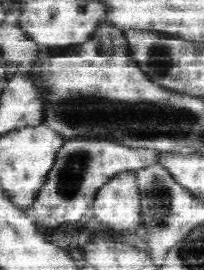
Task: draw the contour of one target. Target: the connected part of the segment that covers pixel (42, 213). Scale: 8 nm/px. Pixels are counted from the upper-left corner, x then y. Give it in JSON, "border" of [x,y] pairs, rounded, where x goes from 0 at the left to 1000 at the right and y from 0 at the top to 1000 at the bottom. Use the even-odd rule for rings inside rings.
{"border":[[[377,500],[314,519],[289,556],[265,622],[240,644],[230,681],[211,689],[191,733],[132,781],[172,822],[172,800],[230,830],[270,837],[299,822],[368,822],[436,793],[475,711],[544,659],[784,600],[799,559],[770,544],[652,544],[583,515],[544,507],[407,507]]]}

